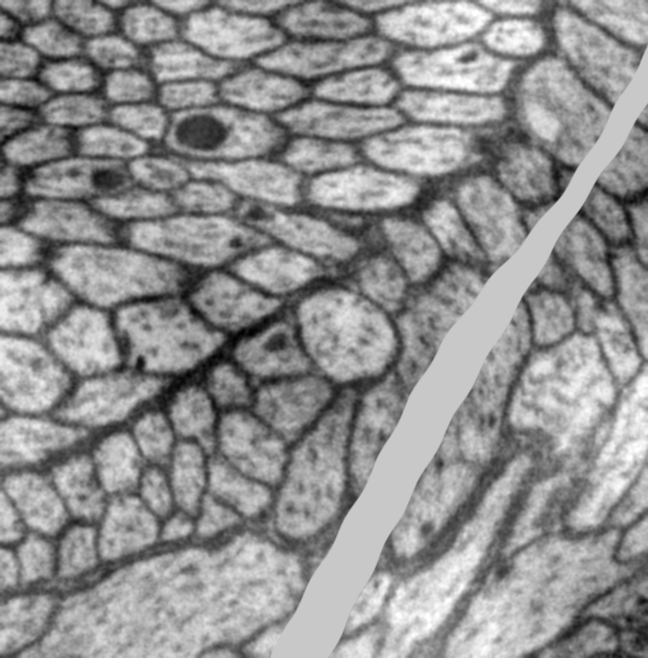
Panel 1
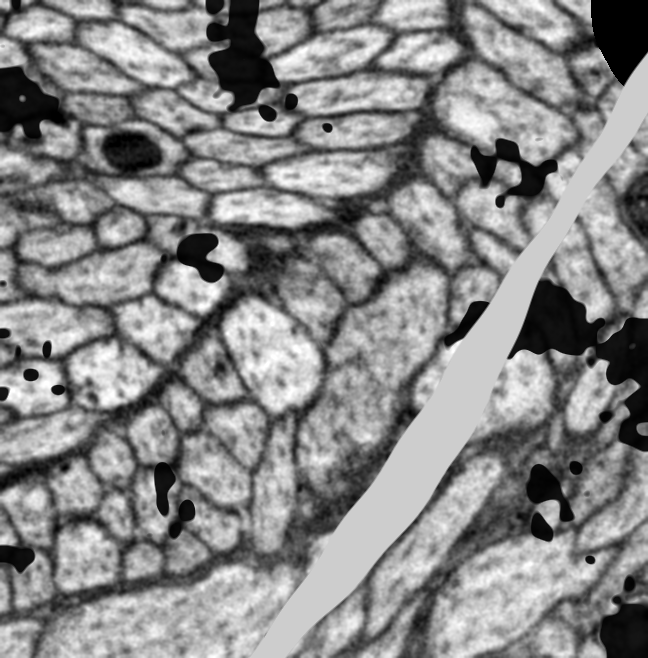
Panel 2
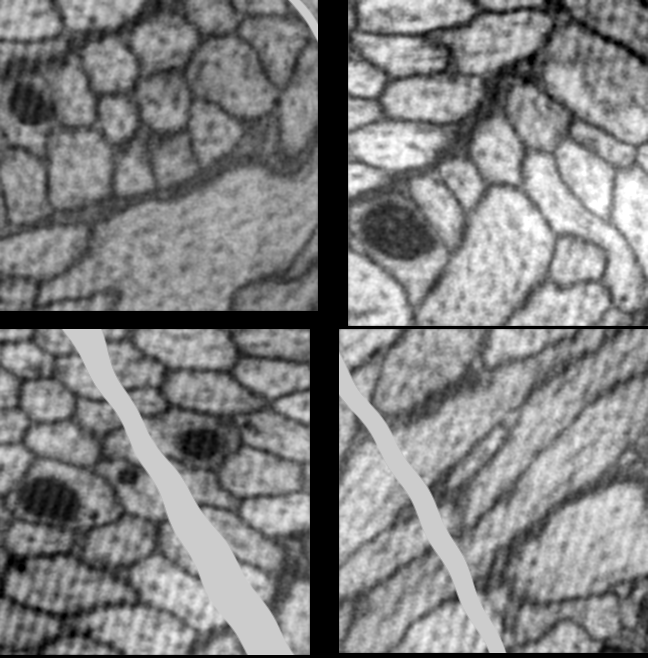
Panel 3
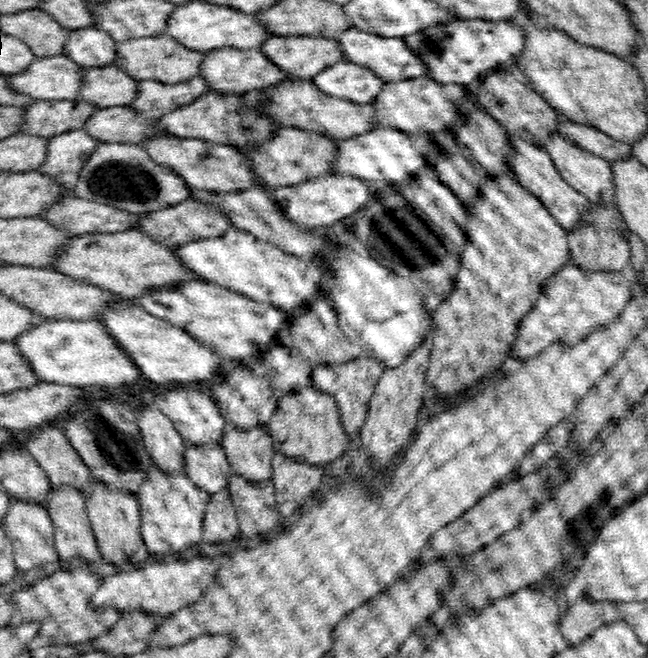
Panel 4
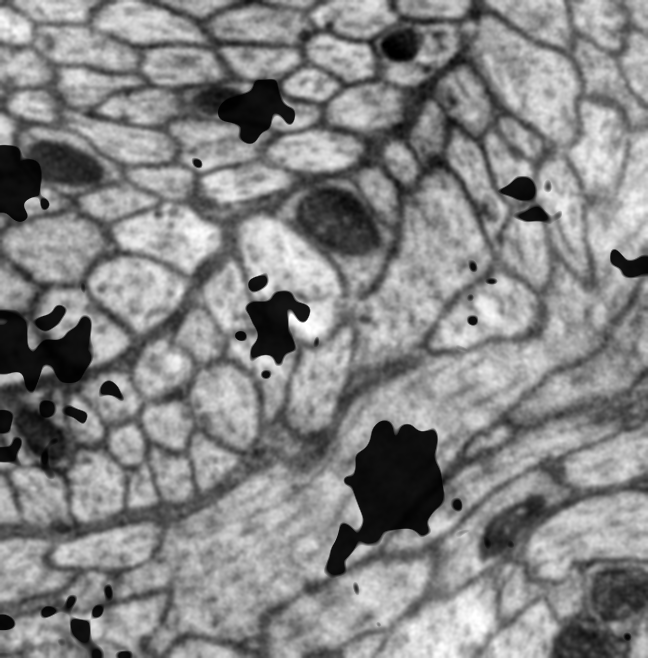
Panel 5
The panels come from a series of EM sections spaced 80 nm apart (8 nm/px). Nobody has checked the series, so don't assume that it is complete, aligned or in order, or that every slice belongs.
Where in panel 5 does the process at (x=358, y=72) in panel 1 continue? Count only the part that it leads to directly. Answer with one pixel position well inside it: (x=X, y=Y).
(x=309, y=84)

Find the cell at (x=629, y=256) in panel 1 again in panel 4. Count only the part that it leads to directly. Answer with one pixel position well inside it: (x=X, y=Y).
(x=645, y=205)

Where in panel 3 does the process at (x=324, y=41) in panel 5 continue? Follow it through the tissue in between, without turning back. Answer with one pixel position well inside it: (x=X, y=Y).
(x=402, y=57)

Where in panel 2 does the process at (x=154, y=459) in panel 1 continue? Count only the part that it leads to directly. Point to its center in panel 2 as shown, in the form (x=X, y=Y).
(x=111, y=456)

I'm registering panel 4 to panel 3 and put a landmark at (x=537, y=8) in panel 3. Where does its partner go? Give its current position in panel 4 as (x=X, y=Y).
(x=526, y=18)

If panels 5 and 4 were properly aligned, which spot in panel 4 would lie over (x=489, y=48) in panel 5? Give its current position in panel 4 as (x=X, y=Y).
(x=525, y=46)

